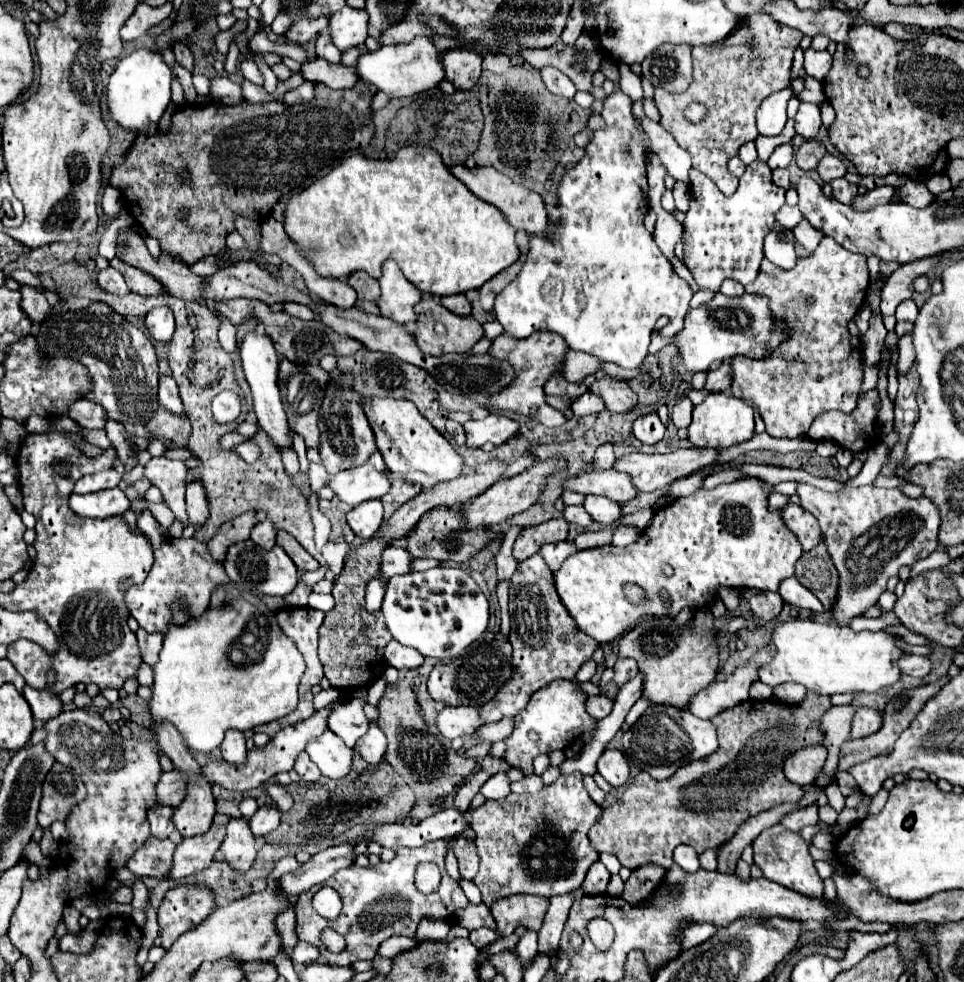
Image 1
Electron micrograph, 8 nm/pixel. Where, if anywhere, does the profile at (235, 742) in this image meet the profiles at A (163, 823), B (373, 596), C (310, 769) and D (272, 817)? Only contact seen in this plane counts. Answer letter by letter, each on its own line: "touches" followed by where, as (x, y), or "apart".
A: apart
B: apart
C: apart
D: apart

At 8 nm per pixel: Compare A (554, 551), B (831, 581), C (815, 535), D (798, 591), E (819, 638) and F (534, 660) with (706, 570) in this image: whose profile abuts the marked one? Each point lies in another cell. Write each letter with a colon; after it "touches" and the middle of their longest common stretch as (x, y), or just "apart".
A: touches (565, 559)
B: touches (795, 563)
C: touches (791, 530)
D: touches (783, 580)
E: apart
F: touches (569, 612)

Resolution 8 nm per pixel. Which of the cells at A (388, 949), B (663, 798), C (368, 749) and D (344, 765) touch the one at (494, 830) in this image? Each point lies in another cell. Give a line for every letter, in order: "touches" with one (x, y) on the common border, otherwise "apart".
A: apart
B: touches (589, 830)
C: apart
D: apart

